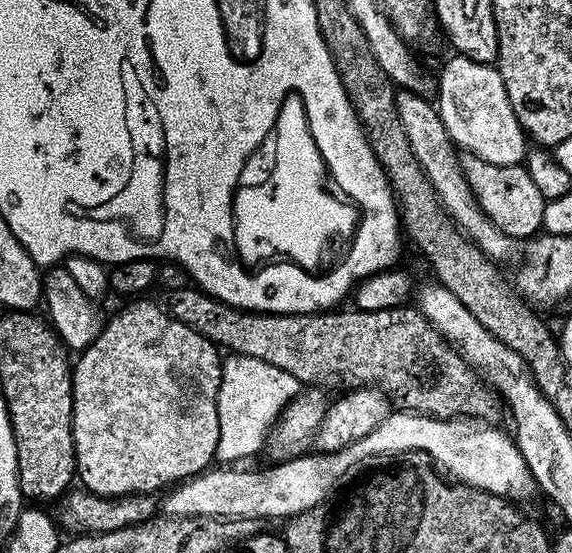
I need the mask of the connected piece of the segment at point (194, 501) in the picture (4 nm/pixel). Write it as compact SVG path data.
M391 411L372 434L364 434L360 442L348 446L339 452L320 452L309 454L291 455L284 464L276 464L272 468L266 468L263 472L237 472L234 466L218 466L213 470L198 473L189 480L173 487L166 495L166 501L161 501L162 508L167 517L176 516L220 516L224 520L256 520L265 521L265 516L282 516L281 518L293 518L301 512L310 512L314 507L349 474L350 468L365 462L369 456L382 456L381 458L393 458L401 452L423 452L428 454L435 465L447 468L455 481L471 484L474 488L482 488L485 492L491 492L497 496L510 497L517 500L520 496L535 495L536 485L520 450L515 446L513 439L506 436L496 428L489 428L489 423L477 418L455 418L452 420L437 420L435 416L422 416L419 412Z

